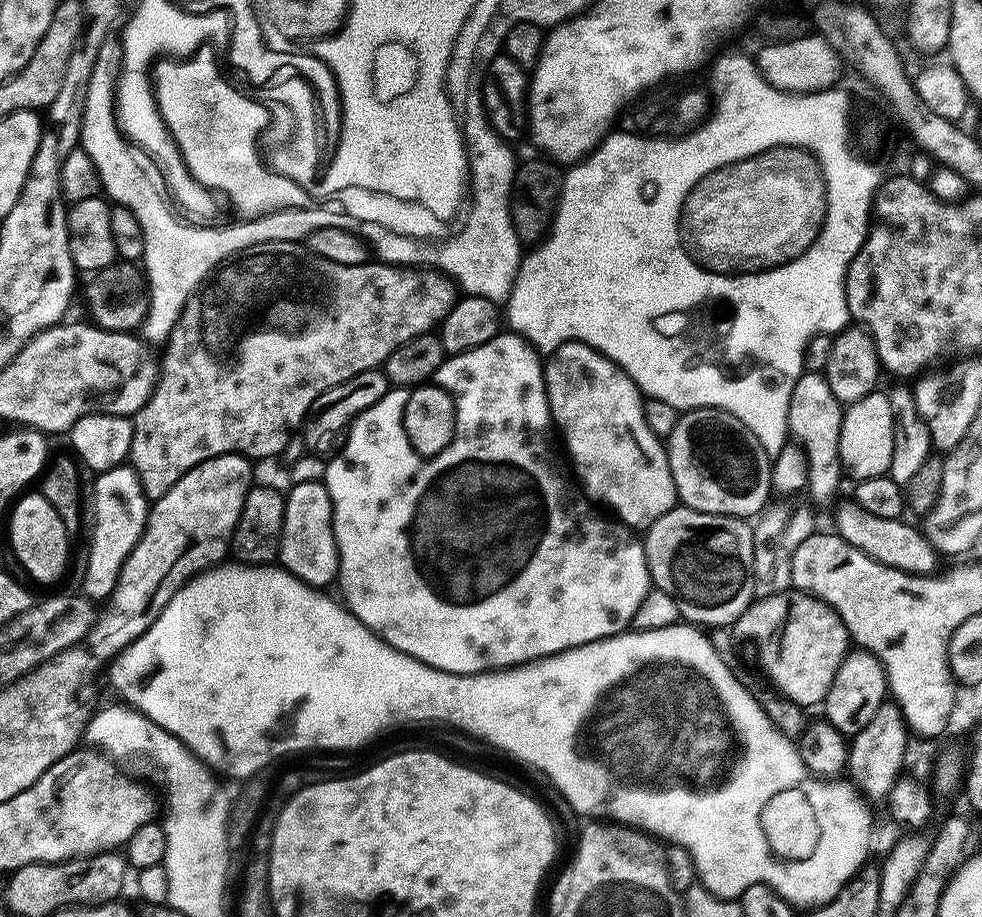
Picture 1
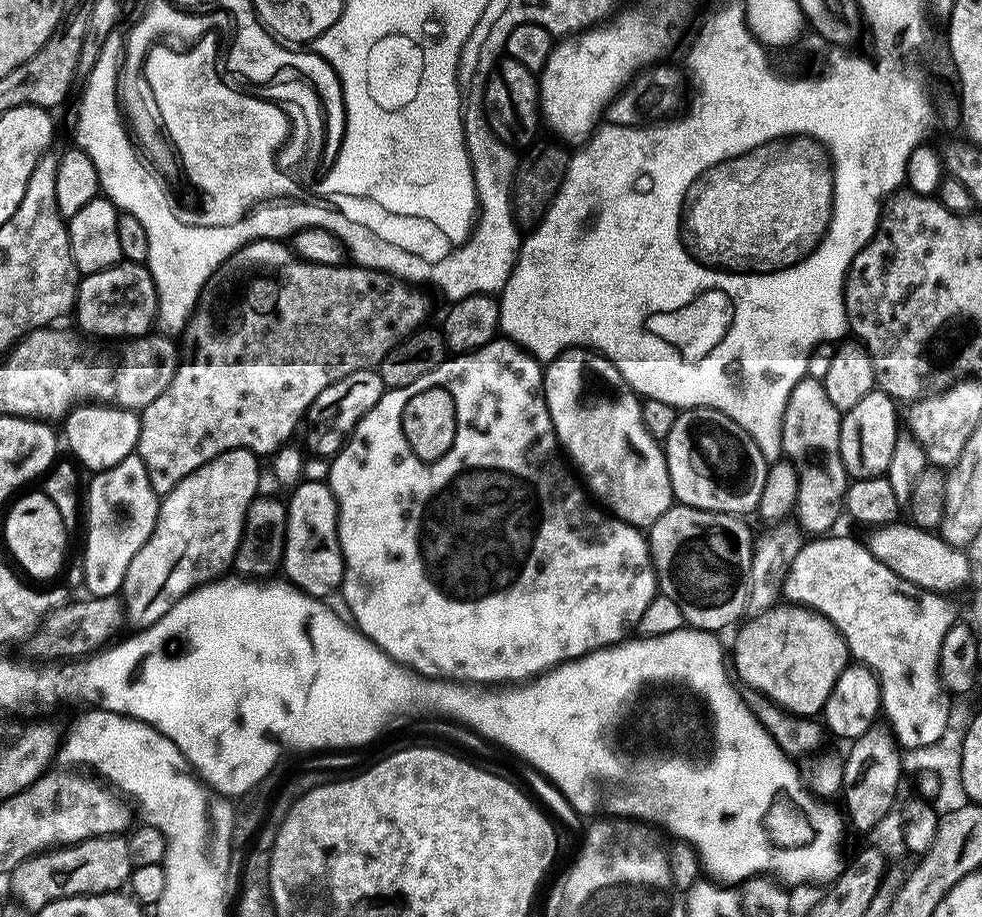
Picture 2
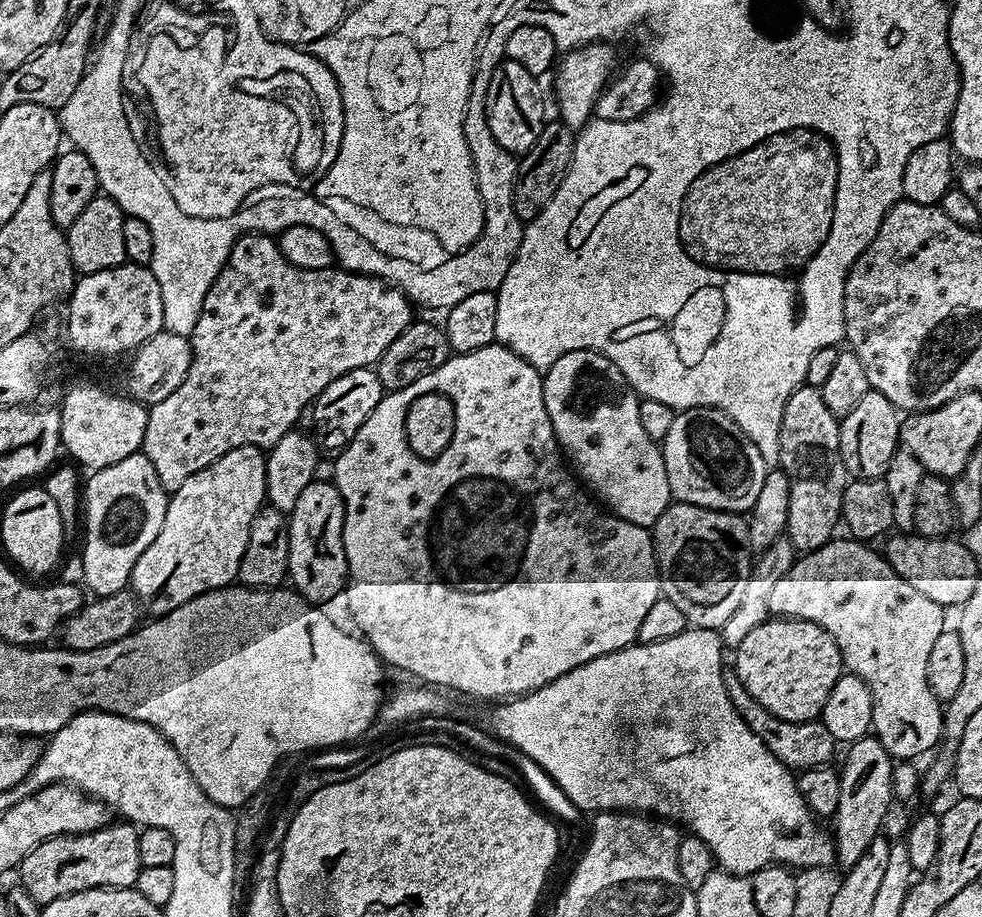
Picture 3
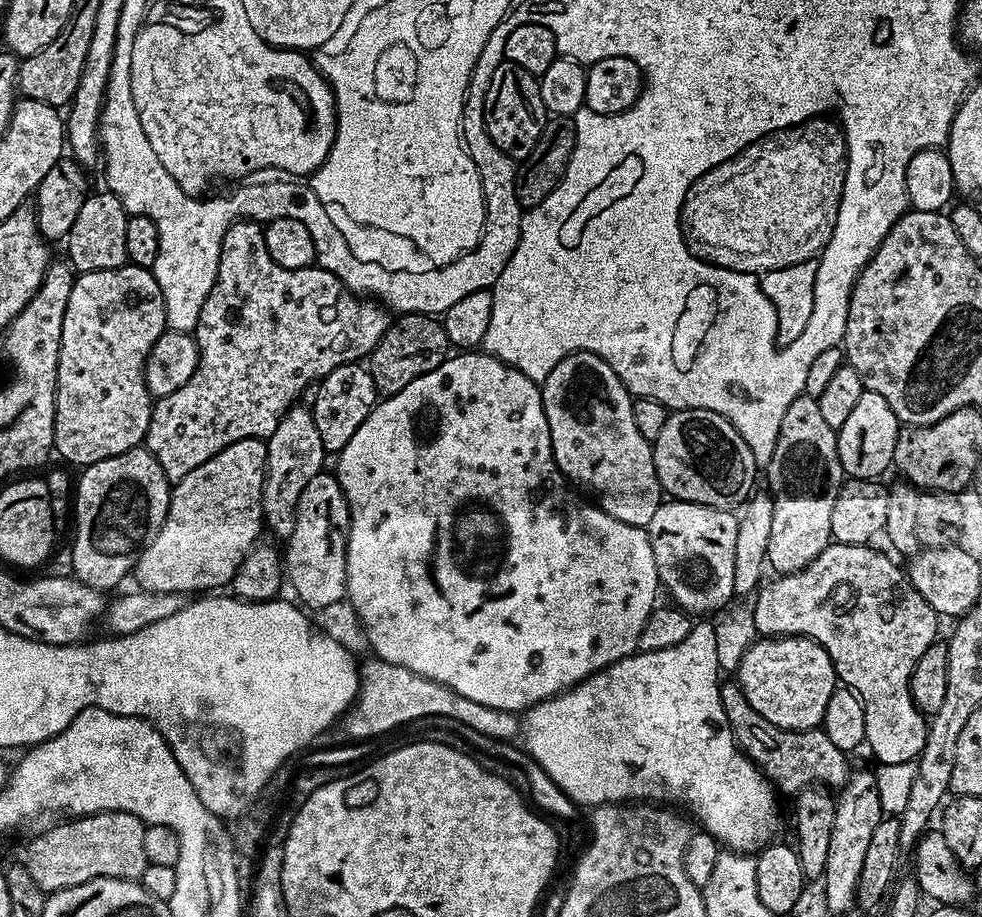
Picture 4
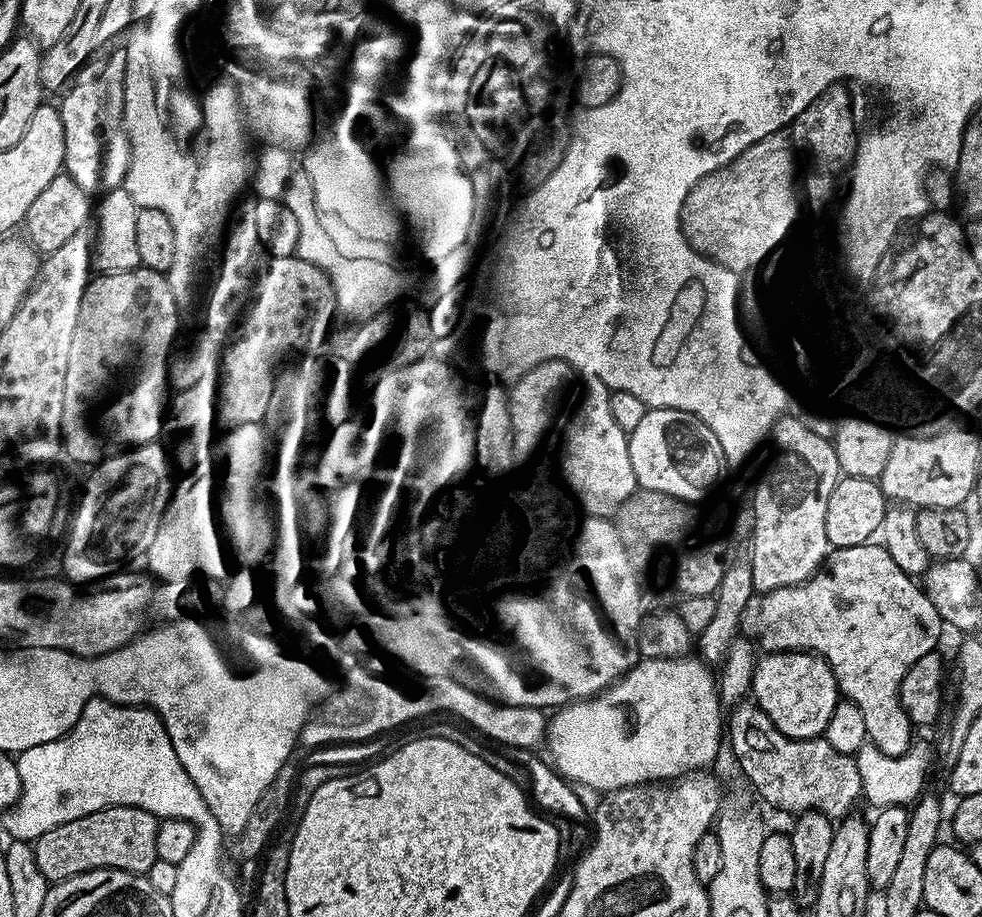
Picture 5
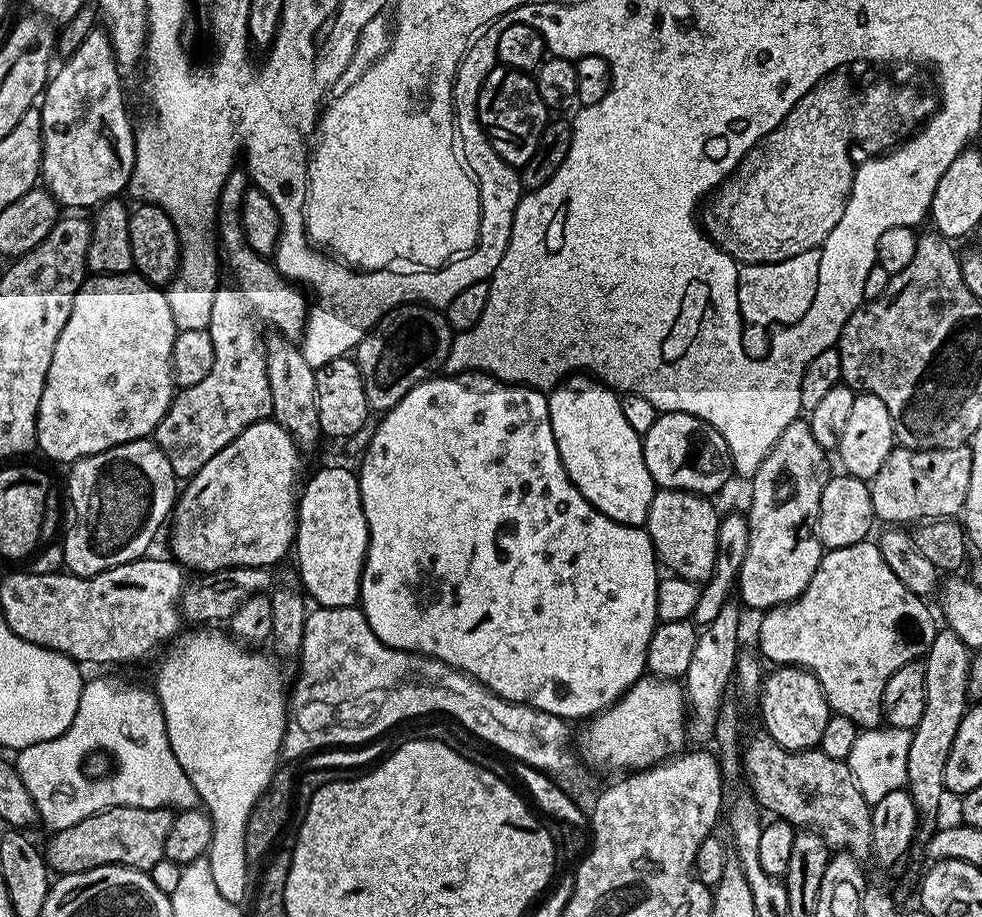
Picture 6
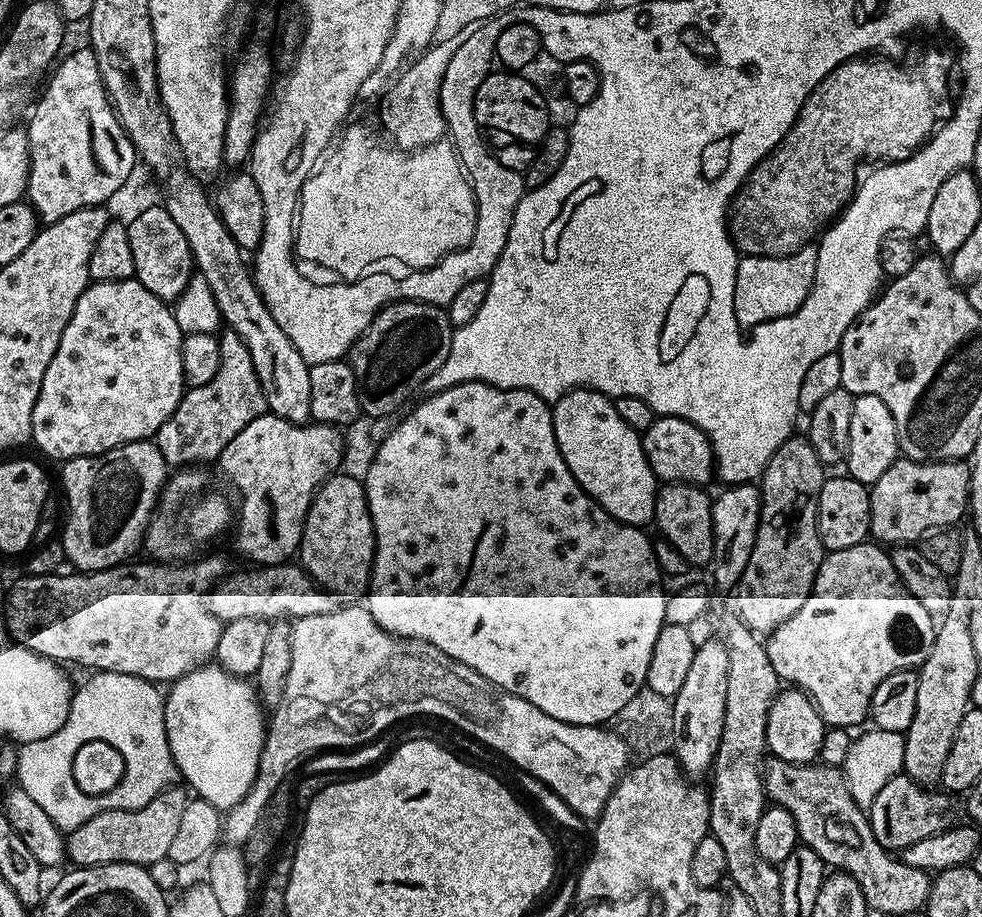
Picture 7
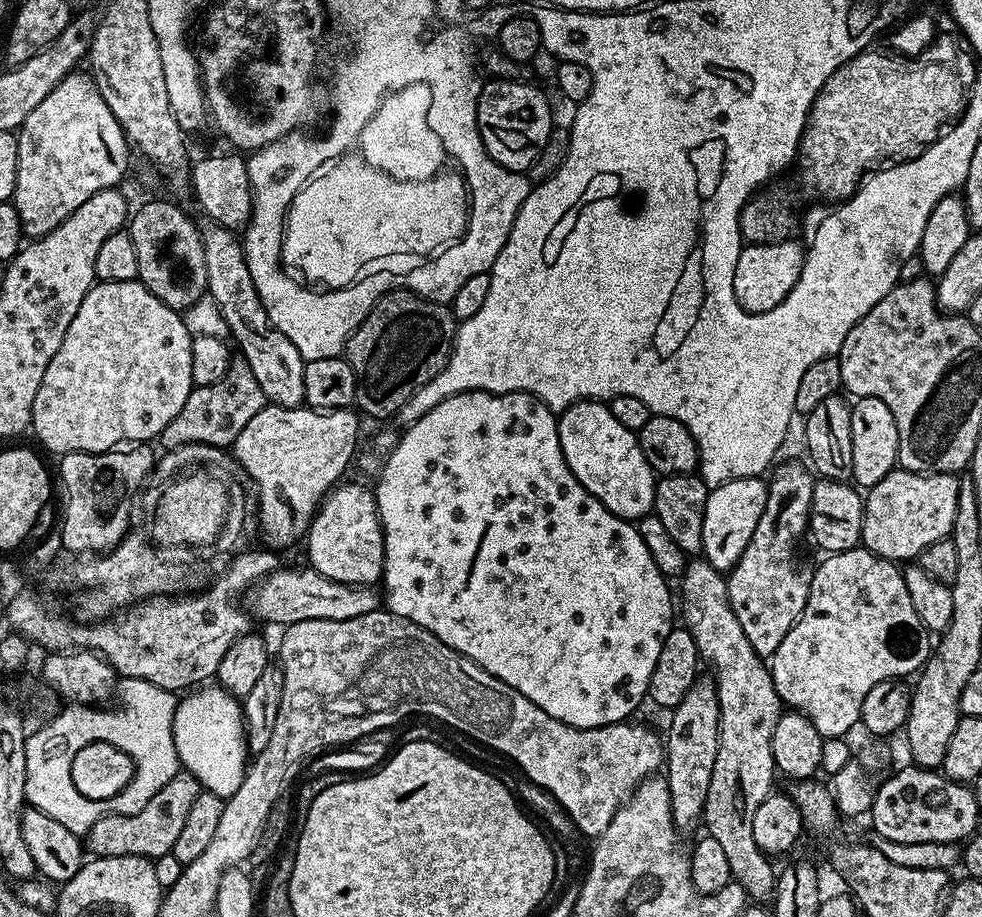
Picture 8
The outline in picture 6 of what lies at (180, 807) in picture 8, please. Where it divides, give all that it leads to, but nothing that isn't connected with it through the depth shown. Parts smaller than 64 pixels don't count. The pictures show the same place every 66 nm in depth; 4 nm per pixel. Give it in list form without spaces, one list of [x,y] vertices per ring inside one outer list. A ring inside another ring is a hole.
[[[108,808],[82,818],[82,822],[74,826],[53,831],[42,853],[48,868],[60,876],[111,864],[125,864],[127,868],[139,868],[147,873],[154,862],[164,859],[166,834],[170,834],[173,815],[172,808]]]

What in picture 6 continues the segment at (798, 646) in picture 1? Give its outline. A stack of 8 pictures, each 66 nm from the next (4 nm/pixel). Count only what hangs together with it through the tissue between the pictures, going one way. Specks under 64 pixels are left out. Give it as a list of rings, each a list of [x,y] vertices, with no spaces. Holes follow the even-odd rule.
[[[795,666],[773,667],[761,683],[758,699],[760,716],[764,719],[763,731],[774,738],[778,746],[791,752],[806,752],[819,745],[830,709],[826,694],[813,672]]]

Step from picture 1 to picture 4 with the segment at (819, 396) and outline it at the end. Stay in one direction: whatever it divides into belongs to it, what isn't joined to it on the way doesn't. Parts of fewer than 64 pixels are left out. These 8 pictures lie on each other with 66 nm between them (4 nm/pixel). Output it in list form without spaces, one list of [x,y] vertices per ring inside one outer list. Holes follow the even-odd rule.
[[[801,394],[797,400],[790,402],[790,406],[786,406],[786,414],[782,414],[782,426],[778,430],[774,454],[766,465],[766,488],[774,502],[774,522],[770,526],[767,558],[773,573],[800,572],[807,564],[814,562],[814,558],[818,558],[818,554],[822,554],[822,550],[832,540],[830,518],[834,515],[834,502],[840,493],[840,486],[846,480],[836,449],[837,435],[837,429],[831,428],[822,419],[822,410],[818,410],[818,399],[815,396]]]

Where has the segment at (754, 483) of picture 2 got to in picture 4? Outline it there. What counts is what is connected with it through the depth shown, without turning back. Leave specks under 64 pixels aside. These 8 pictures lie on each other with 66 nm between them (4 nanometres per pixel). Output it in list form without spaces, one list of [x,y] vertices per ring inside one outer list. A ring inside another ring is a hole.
[[[682,408],[668,415],[666,426],[662,426],[658,438],[651,445],[650,459],[656,468],[661,489],[677,500],[689,500],[695,504],[732,510],[743,505],[757,487],[755,484],[758,465],[754,462],[754,454],[750,454],[750,446],[746,446],[742,434],[738,434],[730,421],[722,418],[722,414],[714,414],[710,410]]]

